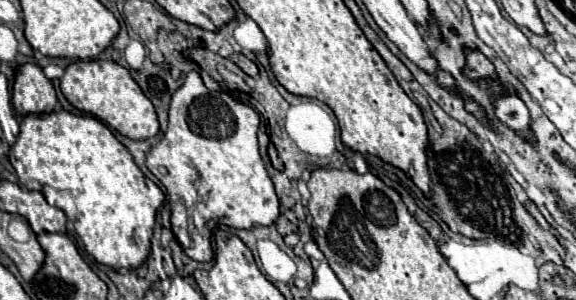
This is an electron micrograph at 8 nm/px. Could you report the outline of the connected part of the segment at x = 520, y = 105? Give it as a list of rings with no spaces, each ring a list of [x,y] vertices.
[[[510,91],[504,93],[500,99],[496,99],[494,105],[496,105],[496,115],[512,129],[526,129],[526,125],[530,125],[526,105],[514,93]]]

